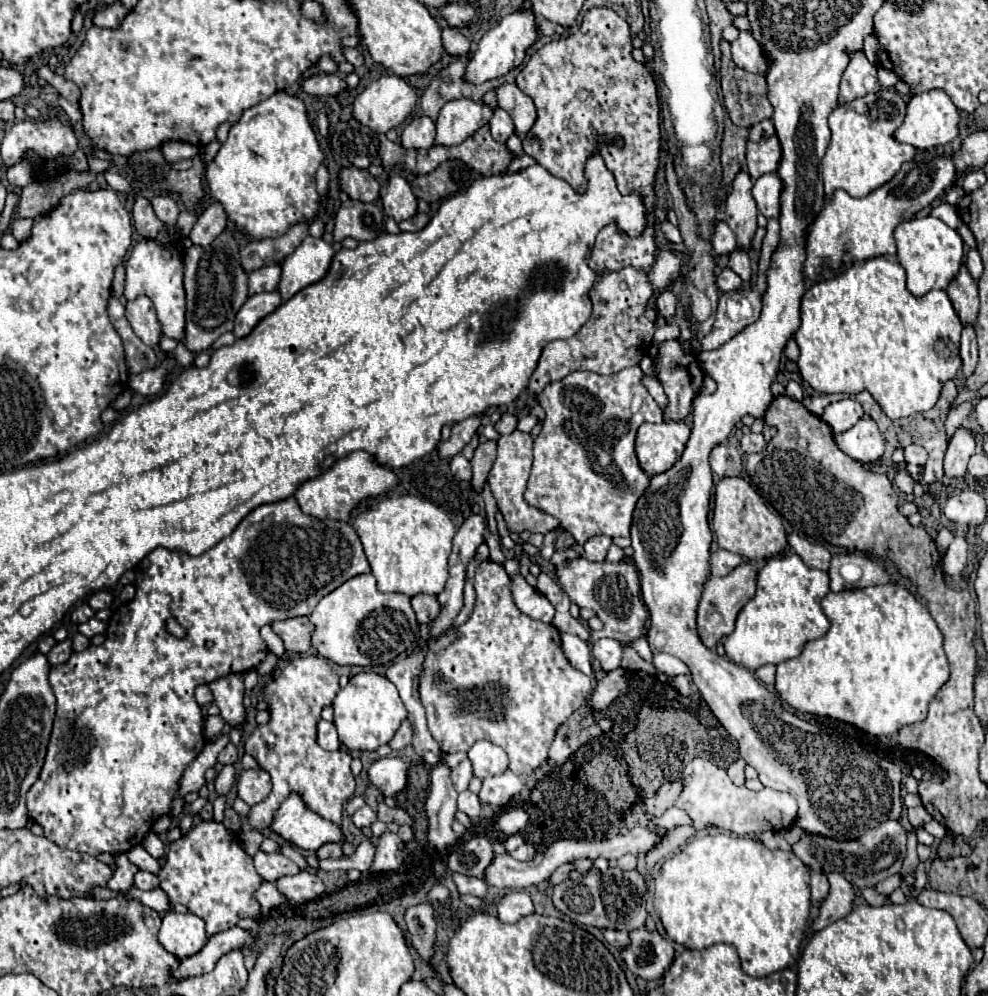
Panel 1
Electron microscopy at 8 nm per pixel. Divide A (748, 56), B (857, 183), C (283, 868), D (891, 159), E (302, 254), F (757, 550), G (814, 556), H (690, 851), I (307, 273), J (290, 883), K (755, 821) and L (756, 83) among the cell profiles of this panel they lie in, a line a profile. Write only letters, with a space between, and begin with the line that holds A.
A
B D
C
E I
F
G
H
J
K
L

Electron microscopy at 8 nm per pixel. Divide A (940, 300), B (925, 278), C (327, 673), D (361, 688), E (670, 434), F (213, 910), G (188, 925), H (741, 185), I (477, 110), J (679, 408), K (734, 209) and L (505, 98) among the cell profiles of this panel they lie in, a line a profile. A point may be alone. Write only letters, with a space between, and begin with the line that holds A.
A
B
C
D
E
F
G
H K
I
J
L

